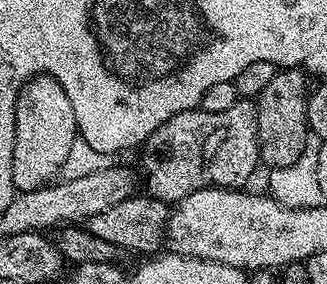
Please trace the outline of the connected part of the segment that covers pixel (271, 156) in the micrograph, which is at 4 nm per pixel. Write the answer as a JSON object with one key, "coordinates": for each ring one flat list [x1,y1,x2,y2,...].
{"coordinates":[[297,68,278,69,275,80,263,88,256,98,257,104,257,143,261,153,260,161,266,167,278,170,287,168,287,164,295,164,305,147,305,141,311,137,309,121,305,115,307,101,306,75]]}

